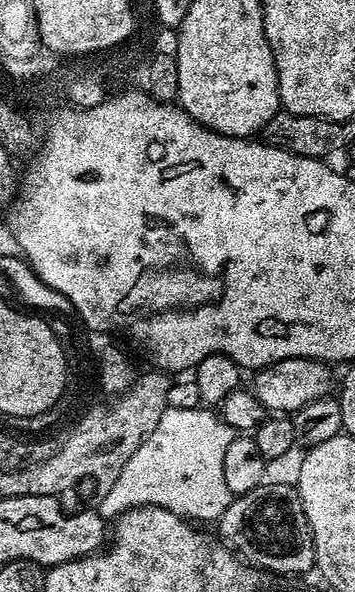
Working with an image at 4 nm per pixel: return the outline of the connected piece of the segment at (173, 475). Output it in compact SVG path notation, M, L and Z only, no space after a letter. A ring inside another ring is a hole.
M201 406L192 409L172 409L167 407L165 413L156 421L150 434L136 449L138 459L128 457L130 467L126 468L126 475L116 477L120 489L128 489L130 485L130 501L134 497L140 499L136 483L156 483L156 485L142 485L146 491L156 489L156 493L164 491L164 483L208 483L208 493L216 493L216 513L221 515L232 501L228 485L224 485L224 452L228 445L232 445L236 432L222 420L221 414L214 415L210 409Z

